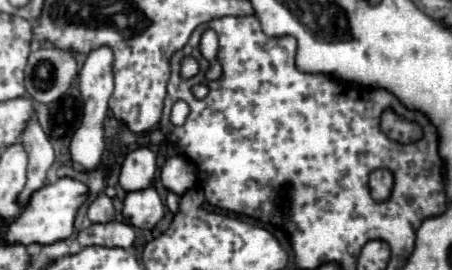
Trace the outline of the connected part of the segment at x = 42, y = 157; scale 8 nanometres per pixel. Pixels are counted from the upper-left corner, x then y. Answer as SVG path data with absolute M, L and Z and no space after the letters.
M36 118L28 120L20 142L28 154L28 182L20 194L20 200L26 202L34 190L46 184L46 172L54 164L54 150Z

